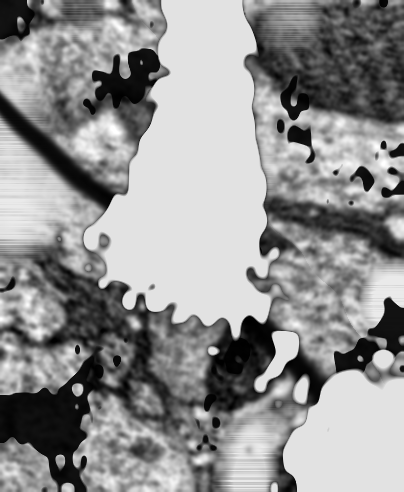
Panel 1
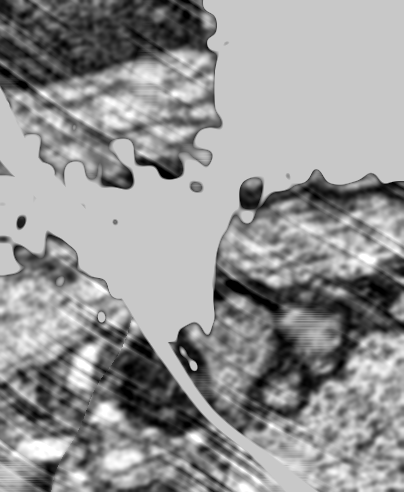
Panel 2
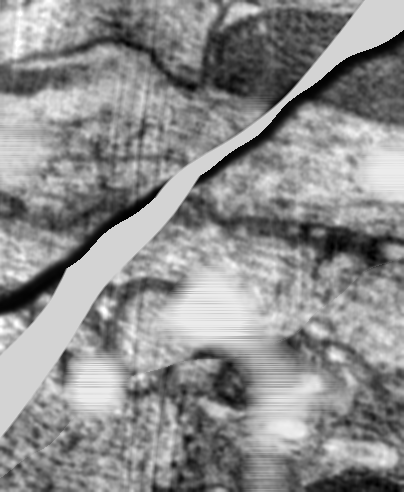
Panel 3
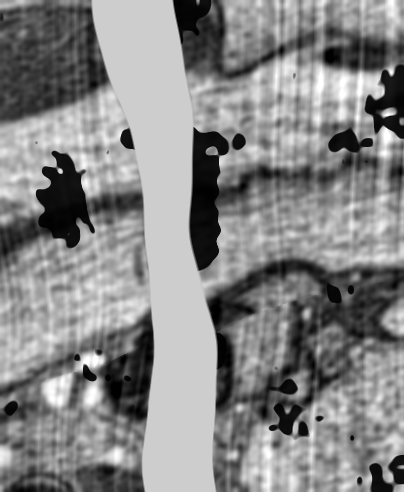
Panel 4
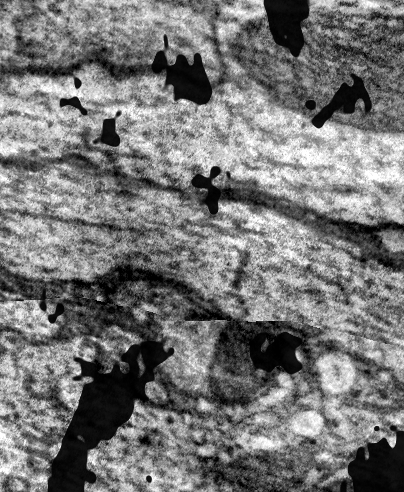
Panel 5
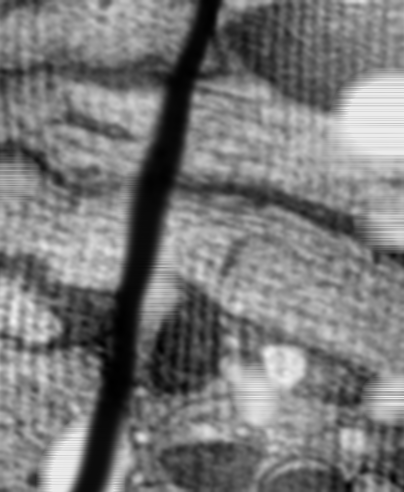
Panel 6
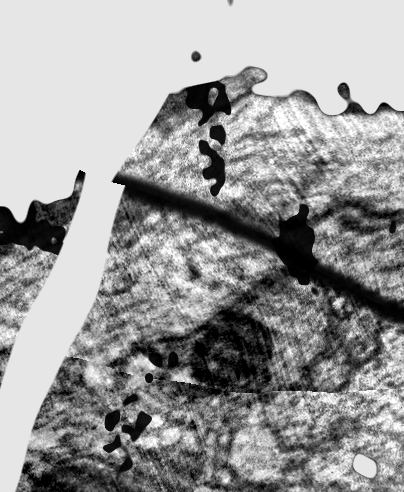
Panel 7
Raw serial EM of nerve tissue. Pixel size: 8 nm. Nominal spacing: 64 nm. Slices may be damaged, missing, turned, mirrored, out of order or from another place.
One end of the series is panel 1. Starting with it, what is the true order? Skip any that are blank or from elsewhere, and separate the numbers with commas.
1, 5, 6, 4, 7, 2, 3

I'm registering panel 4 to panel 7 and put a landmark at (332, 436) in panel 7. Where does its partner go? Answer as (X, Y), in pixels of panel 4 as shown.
(343, 456)

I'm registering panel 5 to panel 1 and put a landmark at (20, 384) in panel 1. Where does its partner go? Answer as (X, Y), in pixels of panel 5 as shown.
(23, 378)

